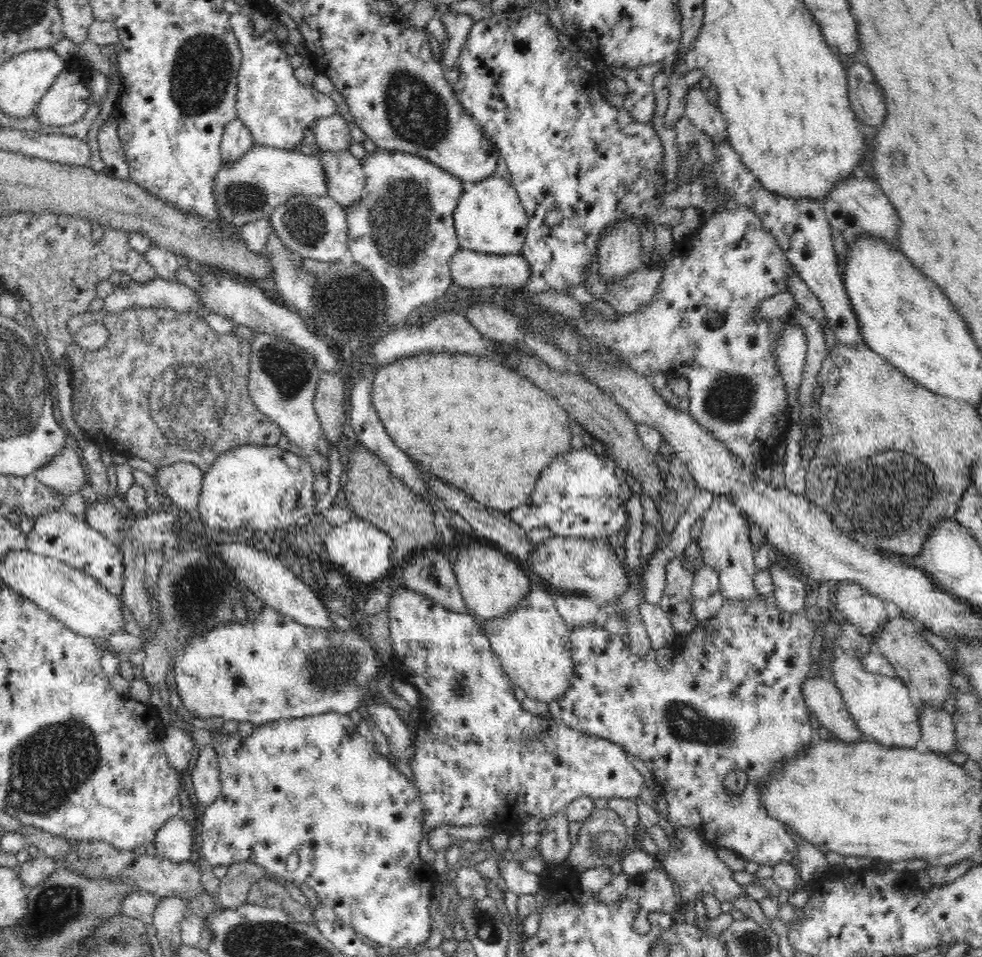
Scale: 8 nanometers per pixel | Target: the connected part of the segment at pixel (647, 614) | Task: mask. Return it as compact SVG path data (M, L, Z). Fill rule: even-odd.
M645 601L638 605L638 611L644 621L651 650L662 650L667 647L675 636L668 614L662 610L659 604L654 605Z

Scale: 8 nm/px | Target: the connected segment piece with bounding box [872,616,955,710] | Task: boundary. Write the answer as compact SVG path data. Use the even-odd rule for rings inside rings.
M904 616L889 618L875 634L874 649L885 656L897 672L897 677L908 687L913 702L928 704L935 710L943 710L946 696L953 697L955 689L950 685L954 670L942 656L942 651L934 649L924 637L918 625Z

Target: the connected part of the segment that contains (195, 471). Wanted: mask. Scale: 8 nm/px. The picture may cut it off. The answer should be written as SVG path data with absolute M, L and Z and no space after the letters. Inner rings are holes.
M175 462L170 466L157 469L156 478L166 497L170 498L174 503L174 509L178 511L178 508L182 508L184 512L188 512L188 510L194 510L196 506L199 506L198 498L200 498L204 475L205 473L202 472L202 469L195 464Z

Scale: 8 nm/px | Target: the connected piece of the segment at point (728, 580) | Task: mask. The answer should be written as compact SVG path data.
M715 496L712 505L703 514L703 527L698 538L702 564L716 568L720 575L720 589L724 599L732 601L751 601L762 597L756 592L754 575L759 570L754 565L755 547L750 541L750 529L744 511L736 508L732 496Z

